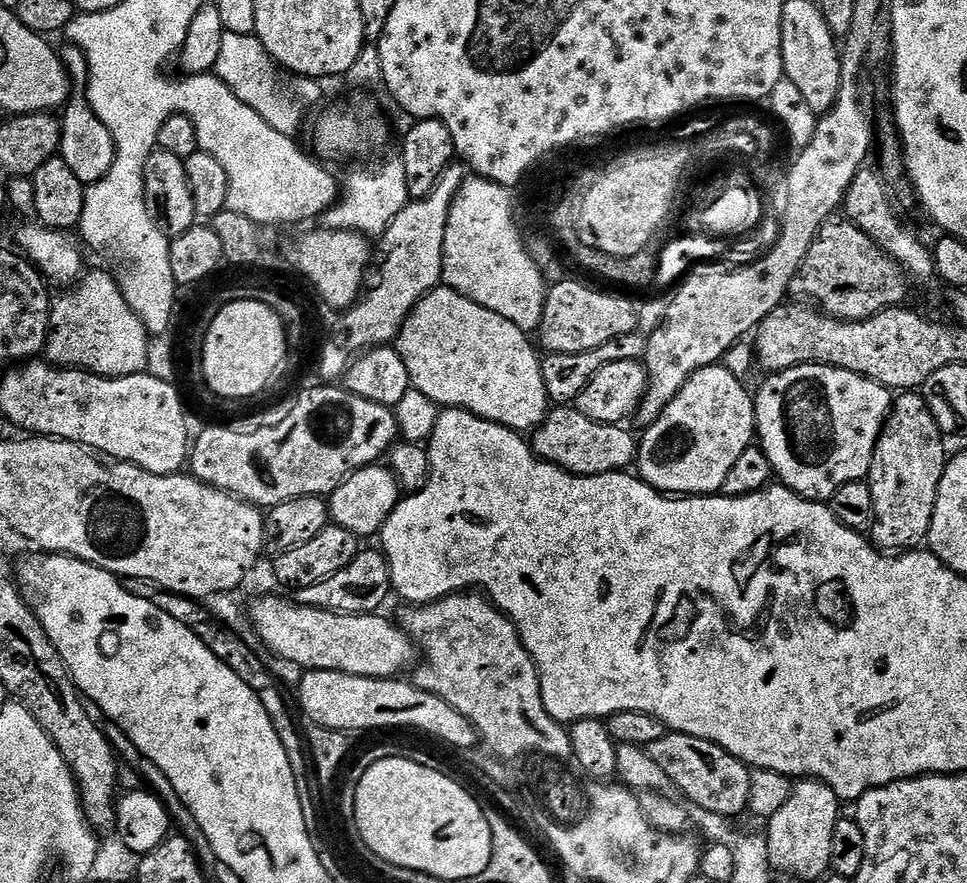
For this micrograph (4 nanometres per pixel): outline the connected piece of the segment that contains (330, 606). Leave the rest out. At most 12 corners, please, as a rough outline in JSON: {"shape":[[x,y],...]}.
{"shape":[[361,550],[326,582],[295,589],[307,608],[370,616],[393,595],[383,551]]}

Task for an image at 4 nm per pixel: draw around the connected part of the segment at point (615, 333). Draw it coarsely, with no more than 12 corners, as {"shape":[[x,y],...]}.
{"shape":[[571,278],[546,292],[539,343],[581,353],[637,331],[635,303]]}

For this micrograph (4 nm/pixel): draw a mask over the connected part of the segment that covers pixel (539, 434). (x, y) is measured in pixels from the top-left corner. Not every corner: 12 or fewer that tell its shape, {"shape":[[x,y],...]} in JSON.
{"shape":[[556,406],[530,436],[573,476],[623,472],[637,437]]}

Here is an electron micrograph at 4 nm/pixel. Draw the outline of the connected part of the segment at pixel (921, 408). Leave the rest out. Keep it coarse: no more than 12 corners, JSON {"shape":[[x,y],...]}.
{"shape":[[901,391],[866,477],[870,540],[927,541],[946,463],[923,395]]}

